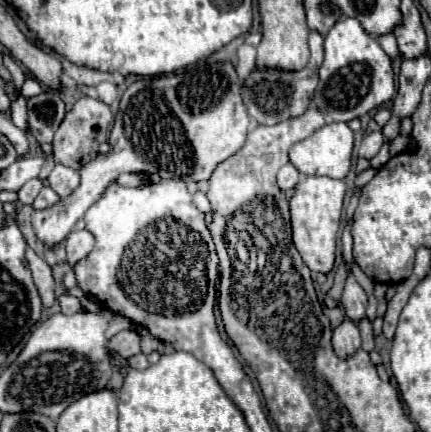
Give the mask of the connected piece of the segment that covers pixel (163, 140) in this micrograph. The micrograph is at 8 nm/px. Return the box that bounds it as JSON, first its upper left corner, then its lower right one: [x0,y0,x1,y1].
[31,62,249,246]

